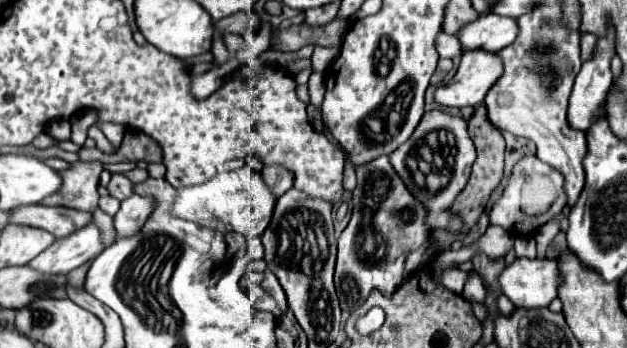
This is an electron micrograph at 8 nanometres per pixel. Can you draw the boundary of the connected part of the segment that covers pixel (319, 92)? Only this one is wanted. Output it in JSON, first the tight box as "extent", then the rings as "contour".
{"extent":[308,72,326,110],"contour":[[[313,72],[308,81],[308,91],[310,96],[310,103],[321,110],[326,86],[325,76],[323,73]]]}

